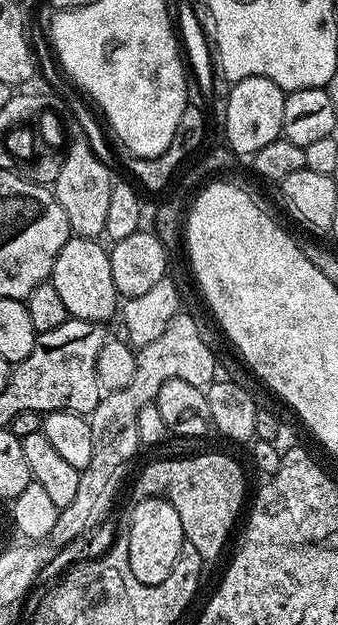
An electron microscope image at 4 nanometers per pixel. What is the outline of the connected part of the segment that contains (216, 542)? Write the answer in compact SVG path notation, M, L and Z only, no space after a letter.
M217 451L189 455L186 459L157 459L142 469L137 491L138 496L160 497L173 506L175 513L179 513L185 541L195 545L196 552L205 561L220 557L241 506L242 511L246 506L244 469L231 456Z

